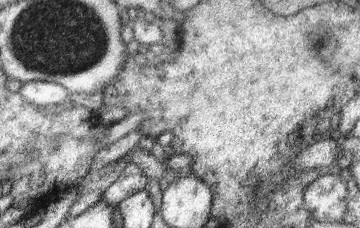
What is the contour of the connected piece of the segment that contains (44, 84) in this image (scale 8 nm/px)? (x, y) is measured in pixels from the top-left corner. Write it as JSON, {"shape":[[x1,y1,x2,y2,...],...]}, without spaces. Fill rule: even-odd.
{"shape":[[52,81,23,82,18,93,40,109,60,107,69,101,68,91,62,85]]}

